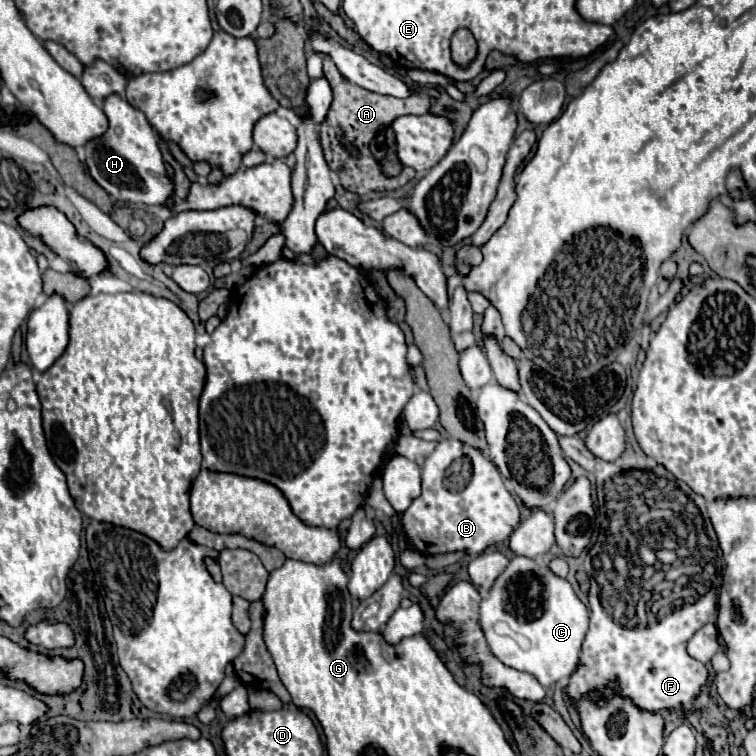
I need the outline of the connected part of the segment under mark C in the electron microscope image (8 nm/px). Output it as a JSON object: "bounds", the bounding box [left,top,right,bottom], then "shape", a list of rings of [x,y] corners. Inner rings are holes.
{"bounds":[480,555,588,687],"shape":[[[518,555],[510,559],[508,567],[500,573],[480,603],[480,627],[494,657],[512,669],[532,673],[544,687],[570,679],[578,665],[582,641],[588,631],[588,619],[588,607],[578,599],[566,579],[554,575],[548,565]],[[540,577],[544,577],[544,597],[540,595]],[[498,621],[506,621],[512,631],[524,635],[530,641],[530,649],[524,651],[514,639],[498,635],[494,631]]]}

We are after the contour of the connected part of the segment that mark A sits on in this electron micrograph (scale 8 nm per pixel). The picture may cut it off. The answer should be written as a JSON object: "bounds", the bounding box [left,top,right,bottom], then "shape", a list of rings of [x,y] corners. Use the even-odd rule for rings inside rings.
{"bounds":[320,61,432,195],"shape":[[[324,61],[324,75],[332,85],[334,101],[332,101],[332,109],[328,111],[328,117],[324,119],[324,125],[320,125],[320,137],[322,137],[324,159],[328,167],[338,175],[340,185],[346,191],[366,195],[368,191],[394,191],[404,187],[408,181],[412,181],[416,177],[416,171],[408,173],[408,169],[404,169],[400,177],[386,177],[378,161],[370,153],[368,145],[382,129],[392,125],[396,117],[426,115],[432,105],[432,99],[426,95],[410,95],[406,99],[396,99],[396,97],[384,97],[366,91],[358,85],[352,85],[348,79],[344,79],[336,69],[336,65],[332,65],[332,61]]]}

